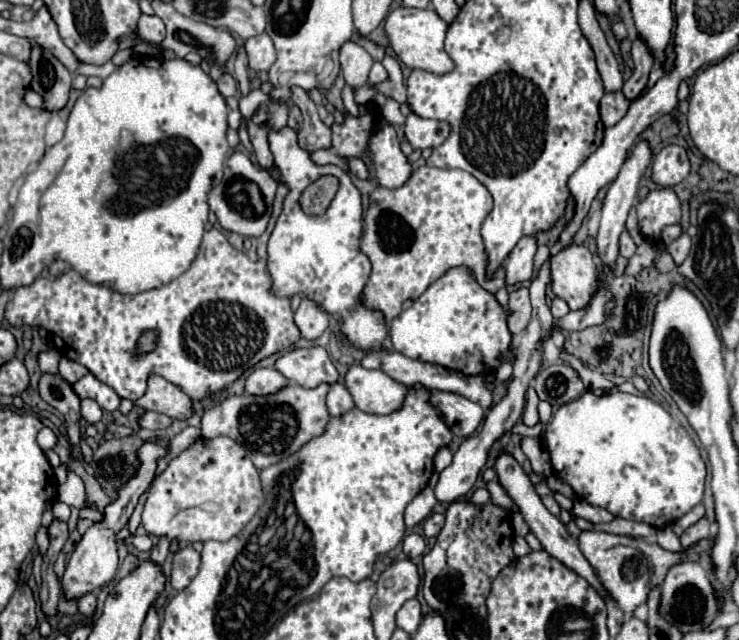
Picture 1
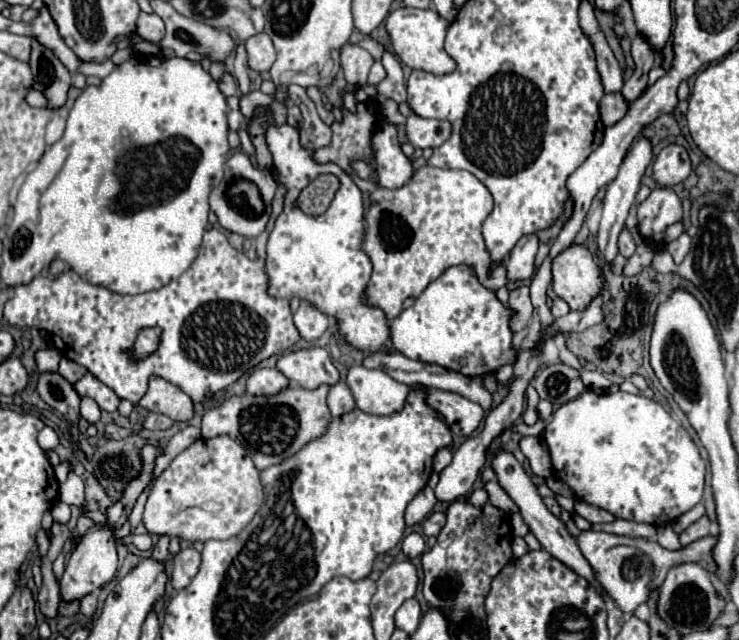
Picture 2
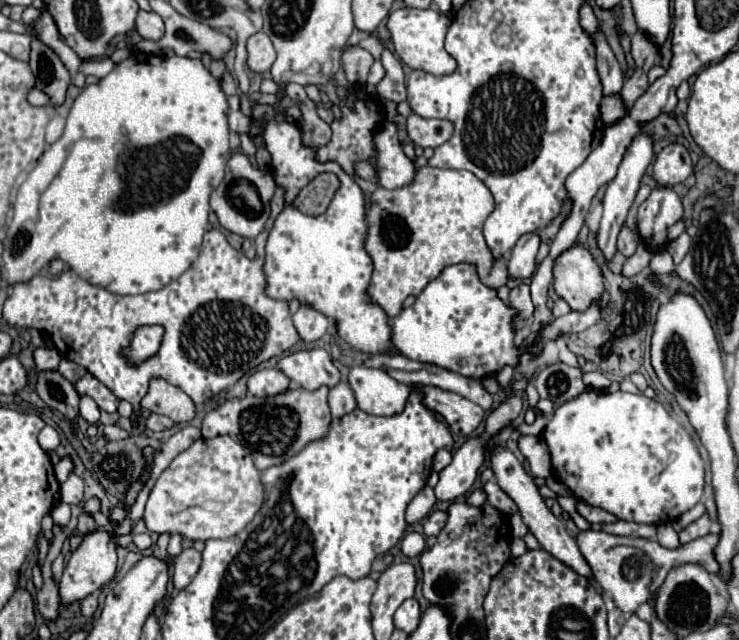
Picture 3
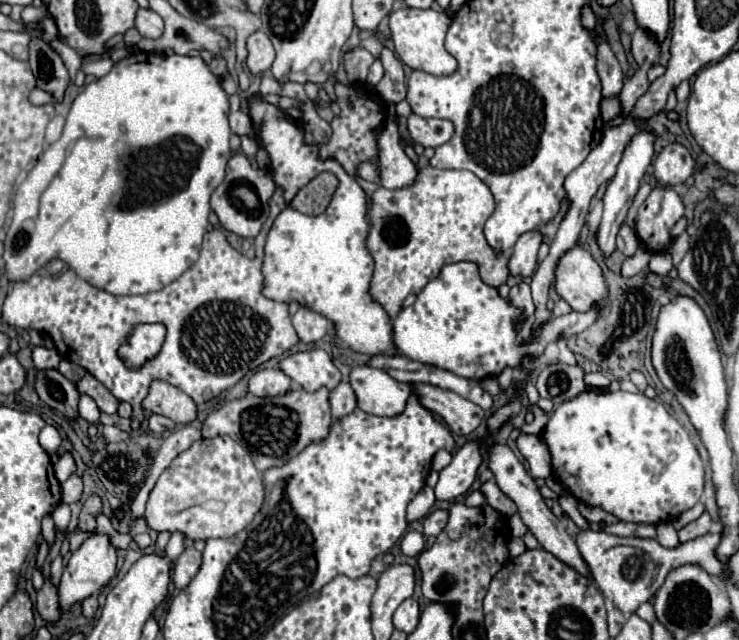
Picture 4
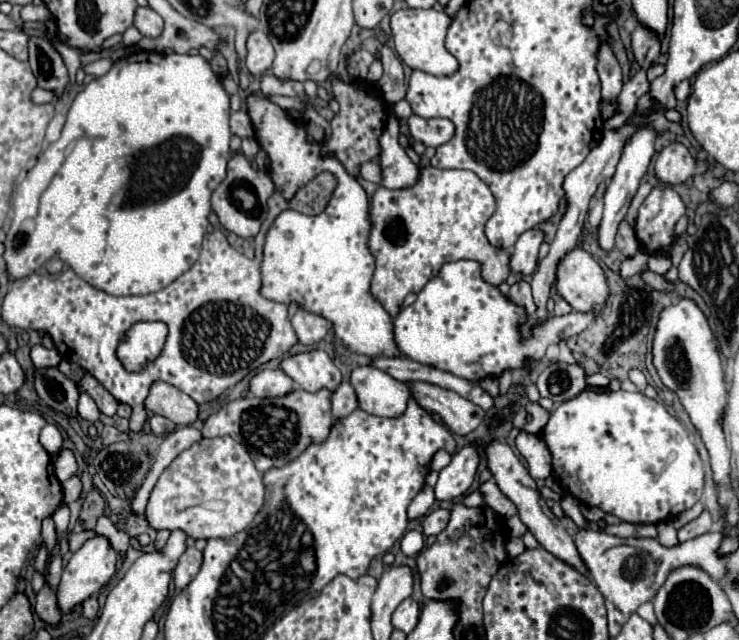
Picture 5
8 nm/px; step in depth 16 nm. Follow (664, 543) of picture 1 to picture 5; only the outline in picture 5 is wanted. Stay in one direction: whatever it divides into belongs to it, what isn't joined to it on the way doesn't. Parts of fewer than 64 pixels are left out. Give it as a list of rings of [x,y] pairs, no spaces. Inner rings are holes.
[[[664,522],[664,524],[658,524],[658,542],[662,546],[676,546],[678,544],[678,536],[676,536],[676,528],[672,526],[672,522]]]

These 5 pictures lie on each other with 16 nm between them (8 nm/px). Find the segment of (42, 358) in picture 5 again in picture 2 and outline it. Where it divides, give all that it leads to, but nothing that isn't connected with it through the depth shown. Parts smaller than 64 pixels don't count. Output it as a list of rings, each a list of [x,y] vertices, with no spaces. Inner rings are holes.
[[[54,348],[52,350],[40,350],[36,354],[36,362],[38,362],[40,372],[58,372],[58,360],[60,360],[60,354]]]

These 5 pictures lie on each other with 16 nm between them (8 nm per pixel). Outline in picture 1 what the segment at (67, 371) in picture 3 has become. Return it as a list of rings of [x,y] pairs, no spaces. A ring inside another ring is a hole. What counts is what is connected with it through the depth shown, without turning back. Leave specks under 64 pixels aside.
[[[62,358],[62,360],[60,360],[60,376],[62,376],[66,382],[74,384],[76,380],[80,380],[80,378],[86,376],[86,374],[88,374],[88,368],[86,368],[86,366],[82,366],[82,364],[74,362],[74,360],[68,360],[68,358]]]

